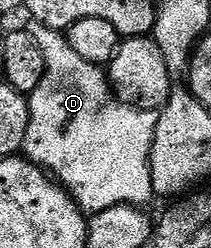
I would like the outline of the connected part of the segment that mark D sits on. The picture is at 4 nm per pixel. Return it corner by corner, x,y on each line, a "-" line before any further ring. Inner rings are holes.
33,22
28,25
27,31
33,35
35,42
39,42
39,50
43,50
45,77
34,92
28,93
31,122
27,126
23,149
25,159
38,164
60,182
86,214
111,210
120,204
145,206
148,200
154,199
149,155
158,113
123,103
110,88
106,73
98,65
79,58
58,29

